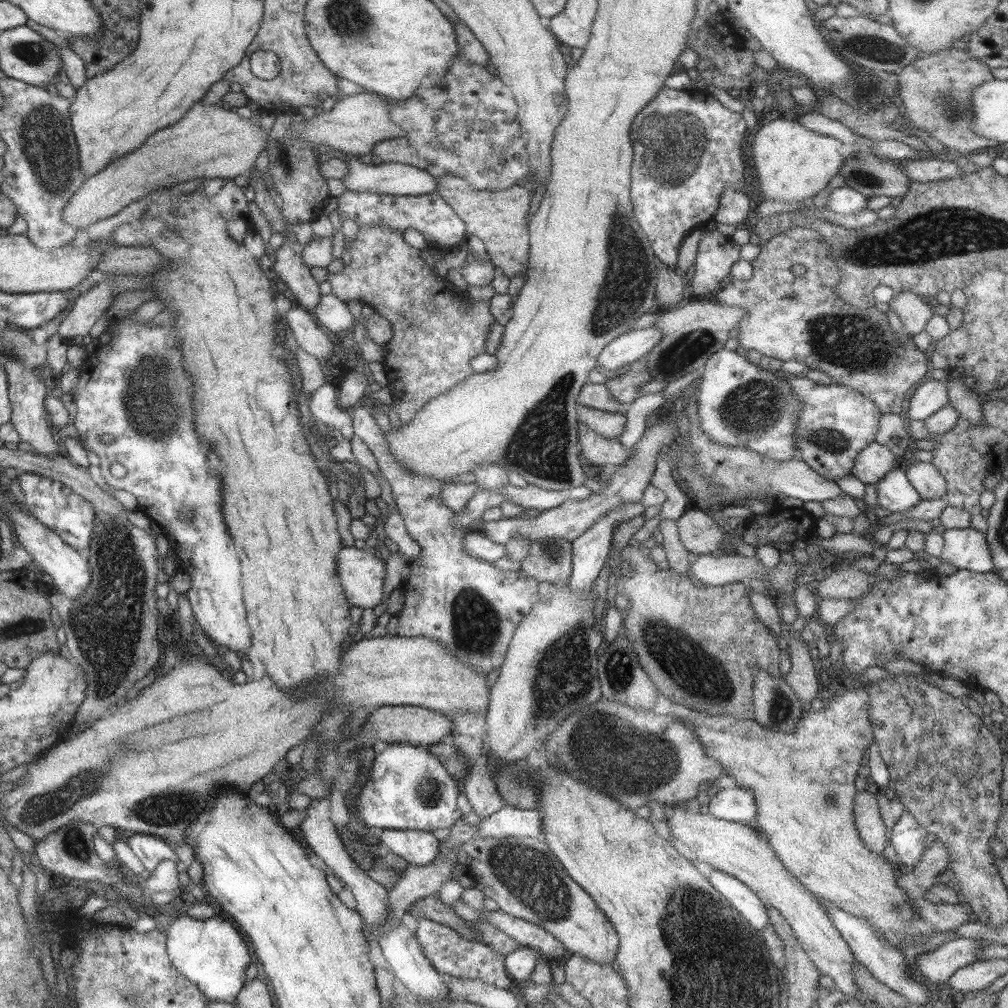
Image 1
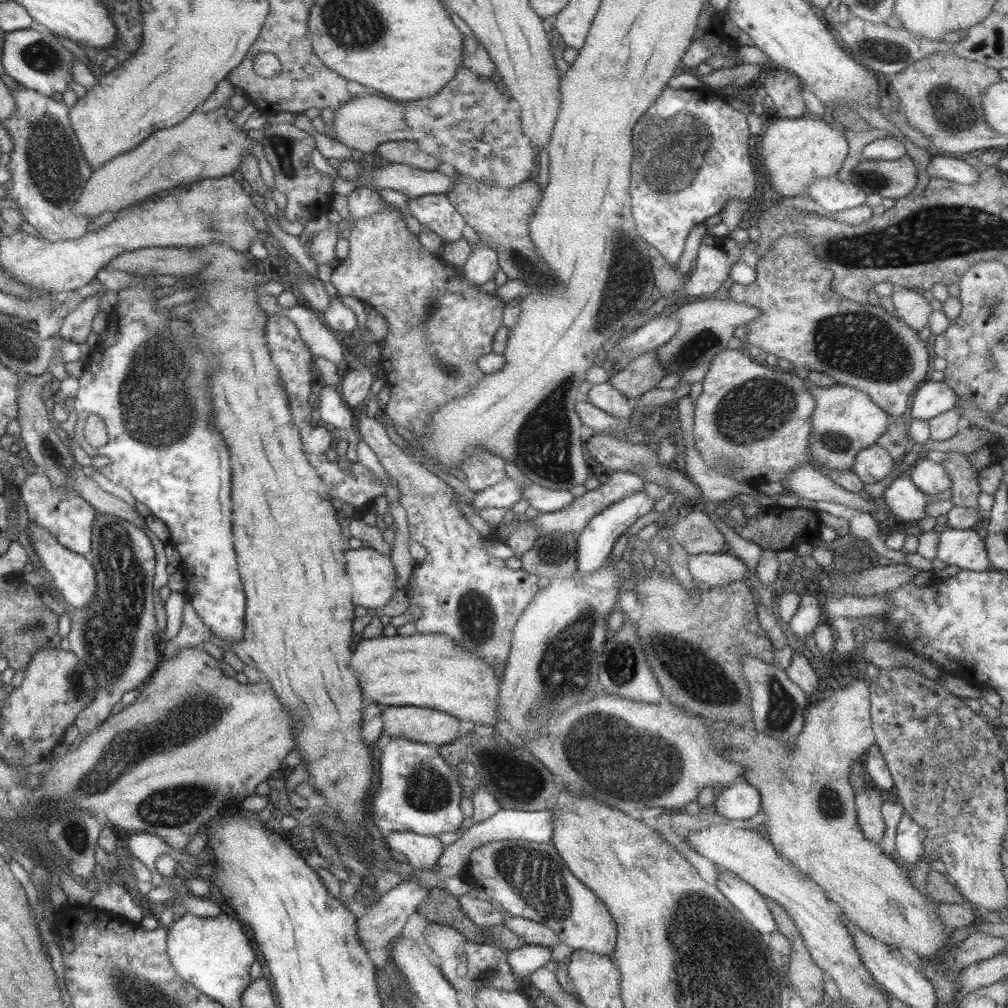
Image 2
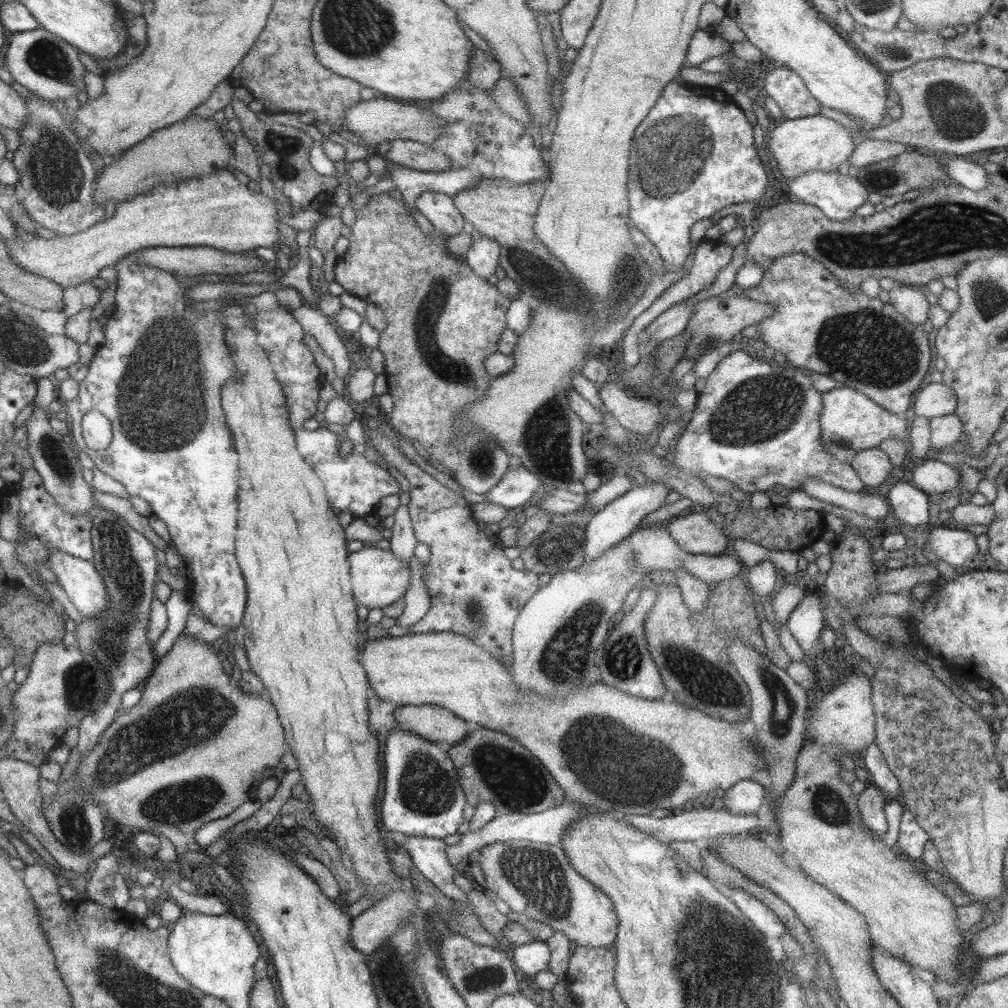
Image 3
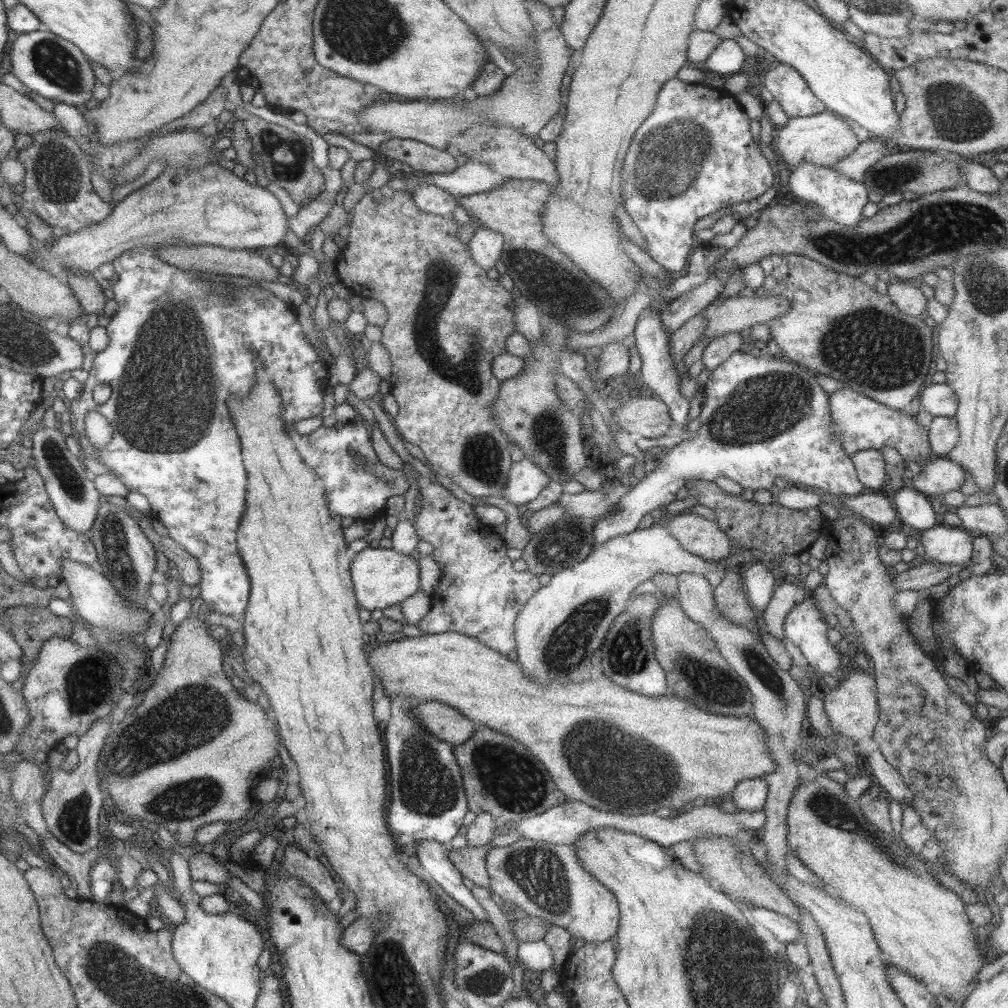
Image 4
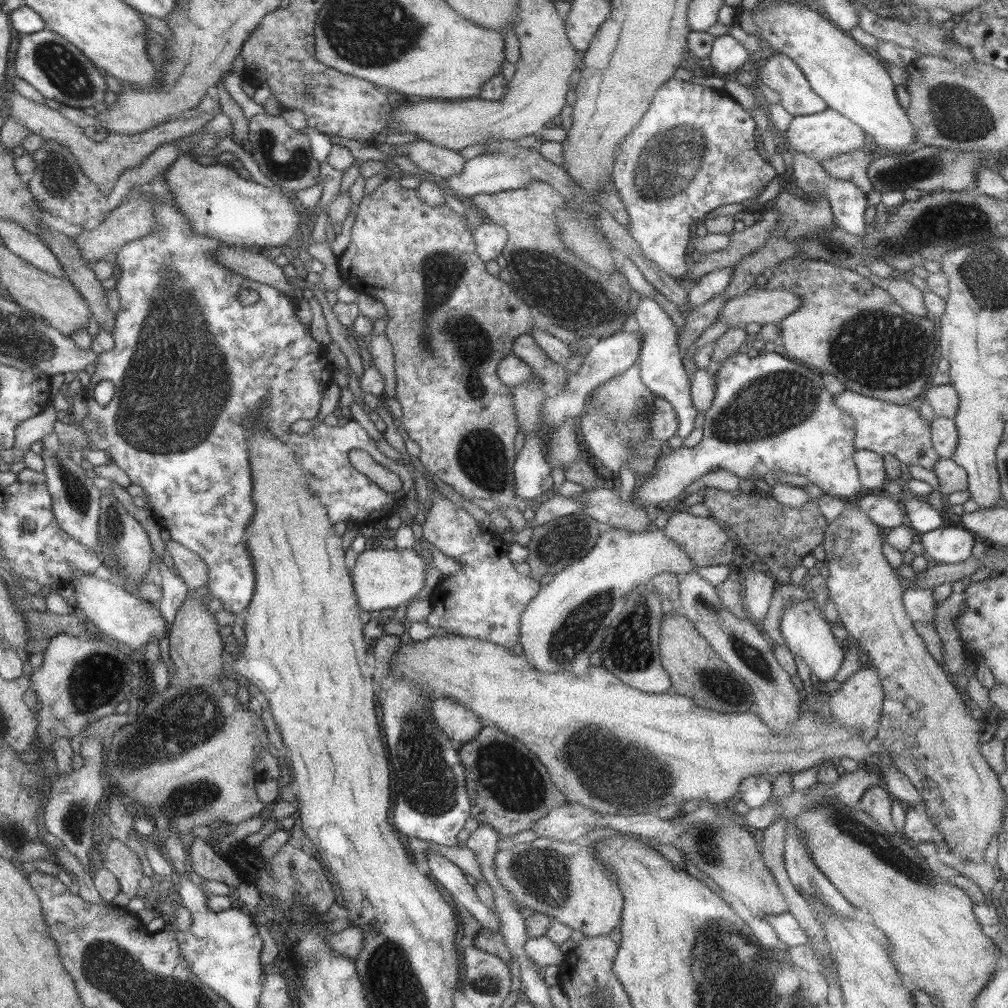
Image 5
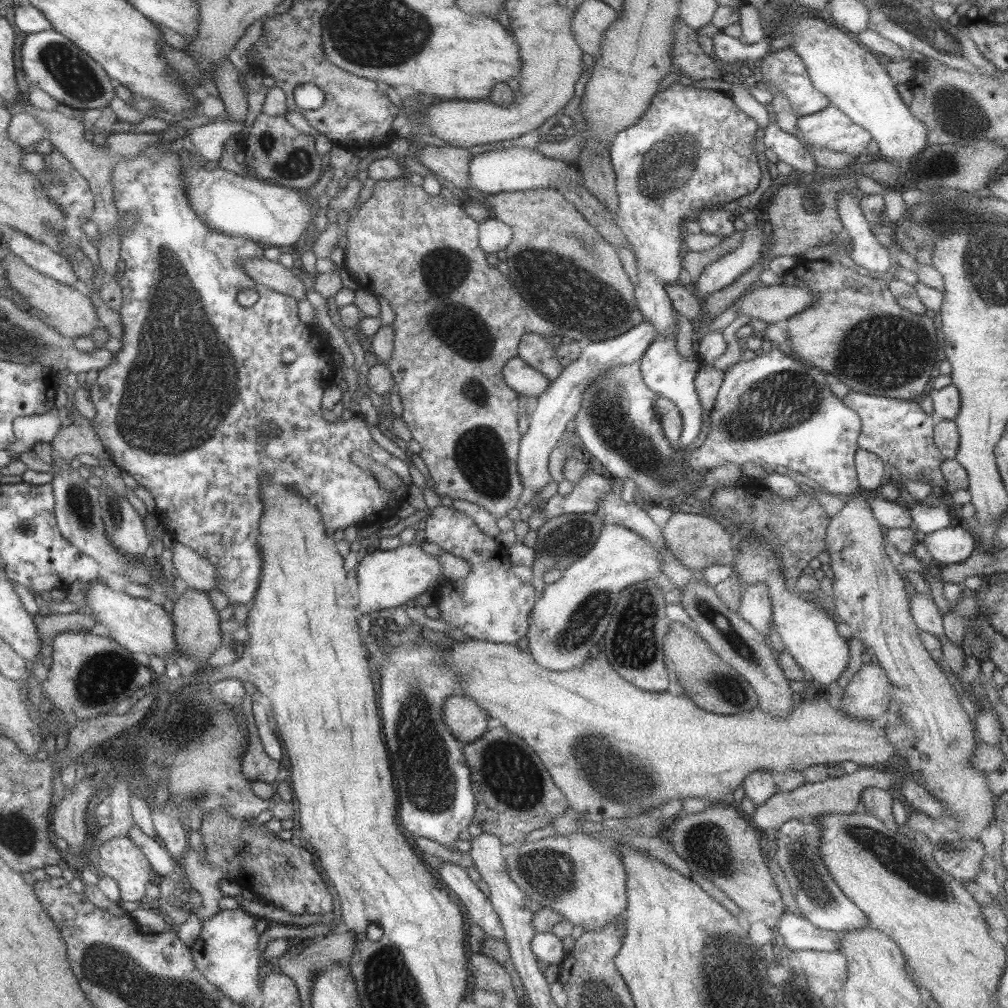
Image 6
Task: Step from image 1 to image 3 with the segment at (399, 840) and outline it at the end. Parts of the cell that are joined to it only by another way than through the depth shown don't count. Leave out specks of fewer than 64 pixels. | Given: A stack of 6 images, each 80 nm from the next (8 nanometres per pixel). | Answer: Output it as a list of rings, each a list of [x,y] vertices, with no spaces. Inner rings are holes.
[[[409,836],[402,847],[410,855],[412,866],[453,901],[466,902],[466,893],[452,883],[455,870],[445,856],[445,843],[431,837]]]

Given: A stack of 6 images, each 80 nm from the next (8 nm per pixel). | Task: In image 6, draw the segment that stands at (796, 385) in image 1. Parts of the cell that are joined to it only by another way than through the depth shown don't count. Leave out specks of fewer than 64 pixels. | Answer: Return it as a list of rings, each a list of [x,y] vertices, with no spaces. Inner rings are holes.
[[[849,392],[849,394],[842,396],[840,401],[847,408],[854,410],[859,417],[860,433],[856,440],[859,449],[877,455],[884,462],[885,466],[889,465],[893,472],[898,470],[905,478],[911,481],[927,482],[921,479],[923,476],[927,476],[927,478],[933,481],[933,484],[942,488],[944,480],[940,471],[940,464],[944,456],[933,444],[932,432],[934,426],[931,415],[921,410],[918,399],[901,400],[897,398],[885,398],[884,396],[871,396],[865,393],[859,394],[859,392]]]

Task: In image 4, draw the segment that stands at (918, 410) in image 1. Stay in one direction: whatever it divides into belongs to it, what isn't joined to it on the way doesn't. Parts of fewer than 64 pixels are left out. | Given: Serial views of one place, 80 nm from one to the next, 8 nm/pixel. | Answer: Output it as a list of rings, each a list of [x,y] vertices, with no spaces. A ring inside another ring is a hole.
[[[930,383],[918,395],[918,406],[932,417],[953,417],[956,413],[958,400],[948,384]]]

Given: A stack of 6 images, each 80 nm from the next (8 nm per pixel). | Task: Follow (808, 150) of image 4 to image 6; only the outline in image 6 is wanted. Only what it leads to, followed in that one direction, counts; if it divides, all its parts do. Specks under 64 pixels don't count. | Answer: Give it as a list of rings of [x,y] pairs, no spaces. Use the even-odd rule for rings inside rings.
[[[829,104],[810,115],[798,115],[794,135],[802,144],[855,157],[867,148],[870,134]]]

